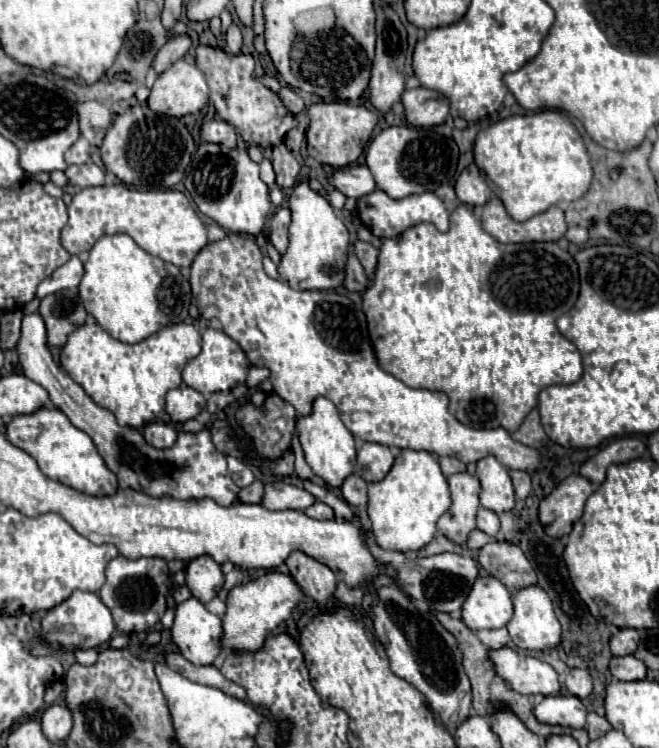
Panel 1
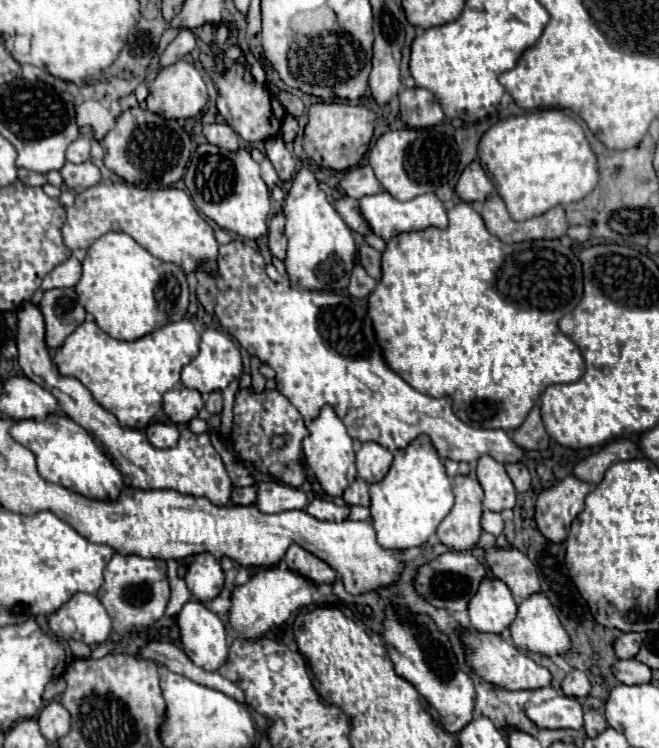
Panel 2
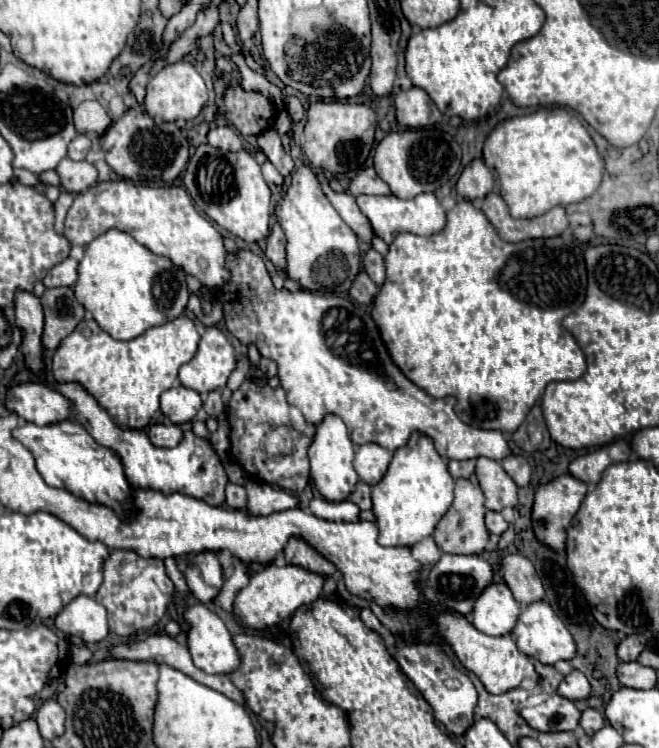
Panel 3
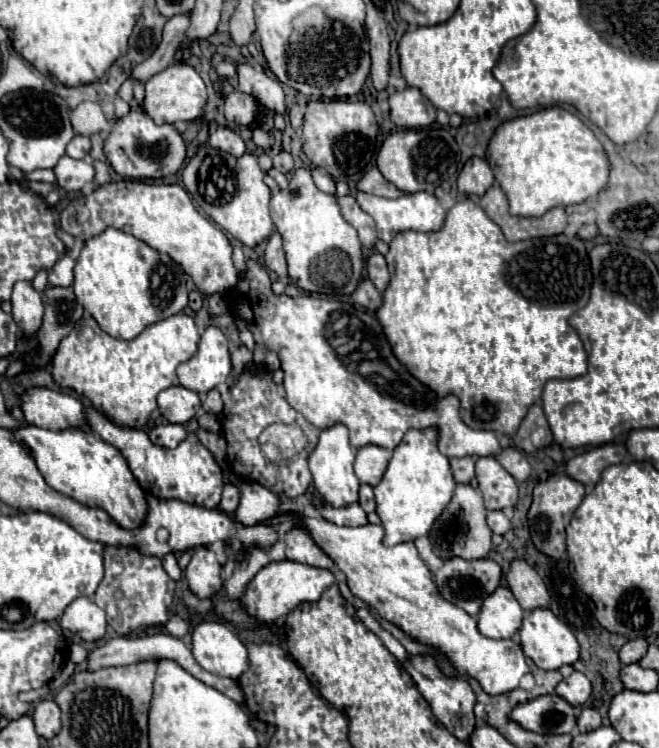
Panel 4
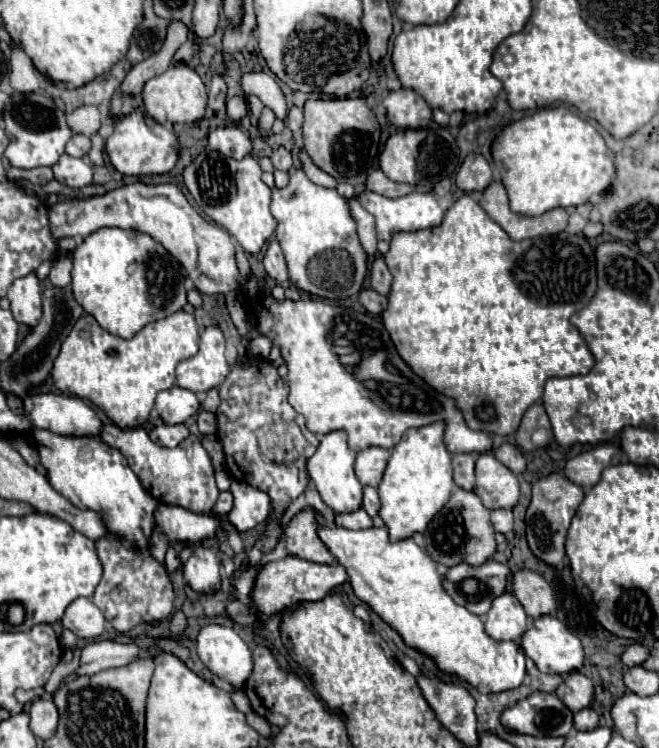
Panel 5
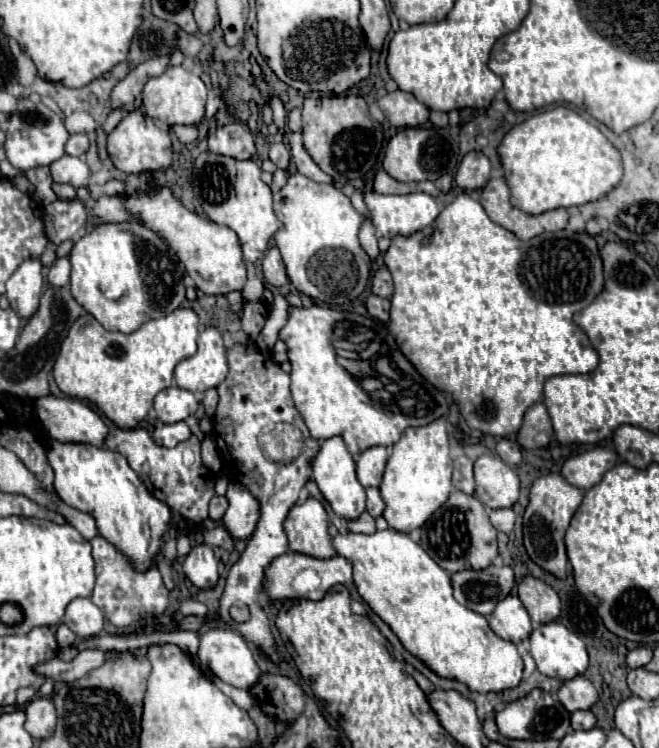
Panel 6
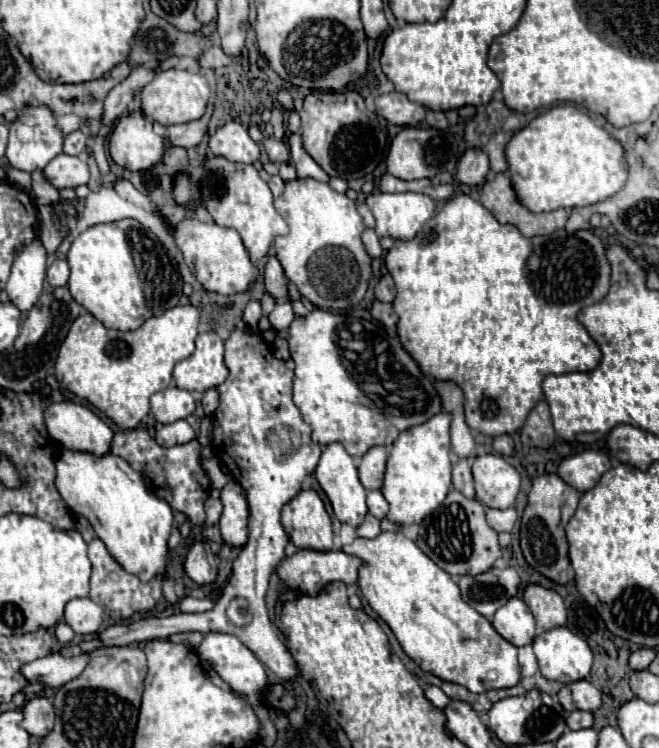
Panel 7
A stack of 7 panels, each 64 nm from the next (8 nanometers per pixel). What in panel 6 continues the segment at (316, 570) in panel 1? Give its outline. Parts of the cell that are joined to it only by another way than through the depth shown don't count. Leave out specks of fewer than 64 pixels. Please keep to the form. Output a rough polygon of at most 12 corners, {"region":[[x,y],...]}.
{"region":[[316,498],[284,520],[290,550],[332,558],[326,510]]}

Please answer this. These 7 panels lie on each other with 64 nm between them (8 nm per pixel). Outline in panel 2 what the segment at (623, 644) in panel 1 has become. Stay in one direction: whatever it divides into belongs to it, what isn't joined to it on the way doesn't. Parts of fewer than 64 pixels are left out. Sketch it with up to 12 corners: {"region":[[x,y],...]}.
{"region":[[634,632],[622,634],[616,644],[620,660],[634,658],[640,650],[642,638]]}

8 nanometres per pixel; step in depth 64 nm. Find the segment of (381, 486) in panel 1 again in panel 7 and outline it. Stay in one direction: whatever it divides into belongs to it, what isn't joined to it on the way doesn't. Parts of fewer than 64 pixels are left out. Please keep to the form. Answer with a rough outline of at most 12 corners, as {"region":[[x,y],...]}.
{"region":[[450,420],[392,444],[388,520],[420,524],[450,492]]}

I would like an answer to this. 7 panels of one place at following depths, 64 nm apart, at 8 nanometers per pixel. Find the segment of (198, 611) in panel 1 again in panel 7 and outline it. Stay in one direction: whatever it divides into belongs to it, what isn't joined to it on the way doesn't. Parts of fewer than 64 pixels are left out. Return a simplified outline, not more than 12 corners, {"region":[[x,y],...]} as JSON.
{"region":[[208,632],[198,648],[230,688],[262,704],[264,664],[232,634]]}

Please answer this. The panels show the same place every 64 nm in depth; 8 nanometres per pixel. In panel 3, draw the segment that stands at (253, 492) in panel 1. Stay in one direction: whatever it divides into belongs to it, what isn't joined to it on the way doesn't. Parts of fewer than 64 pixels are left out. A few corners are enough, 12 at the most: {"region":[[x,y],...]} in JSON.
{"region":[[236,484],[226,486],[226,506],[246,506],[246,492]]}

